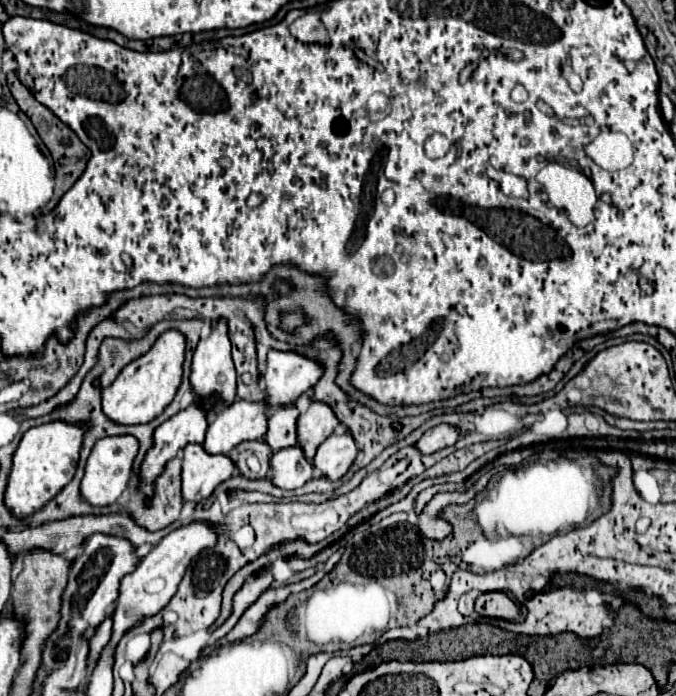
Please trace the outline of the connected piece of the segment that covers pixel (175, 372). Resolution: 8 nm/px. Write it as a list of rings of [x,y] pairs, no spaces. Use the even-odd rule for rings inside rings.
[[[179,331],[163,333],[157,343],[137,361],[131,361],[121,375],[113,381],[113,385],[101,391],[101,405],[107,419],[119,425],[137,425],[149,423],[171,403],[175,397],[181,373],[183,373],[183,353],[185,353],[185,339]]]

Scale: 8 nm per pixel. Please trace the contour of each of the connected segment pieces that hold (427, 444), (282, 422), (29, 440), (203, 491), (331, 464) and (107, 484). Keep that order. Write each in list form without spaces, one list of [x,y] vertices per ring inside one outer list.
[[[439,425],[429,429],[427,433],[421,435],[421,439],[413,445],[421,455],[431,455],[435,451],[441,451],[449,445],[453,445],[459,439],[459,433],[455,431],[455,427],[447,427],[447,425]]]
[[[287,407],[287,411],[271,413],[263,441],[271,447],[273,453],[279,449],[297,445],[297,435],[295,435],[295,419],[297,417],[299,417],[299,411],[295,407]]]
[[[55,421],[33,427],[23,435],[13,453],[7,491],[3,497],[7,509],[19,521],[25,521],[29,515],[43,509],[73,479],[79,461],[79,443],[83,441],[83,431],[85,431],[83,425],[69,425],[63,421]]]
[[[201,445],[183,449],[181,497],[185,503],[203,503],[213,491],[235,473],[227,455],[207,455]]]
[[[351,433],[331,435],[319,445],[313,457],[313,467],[319,469],[321,477],[325,477],[327,481],[339,481],[349,471],[355,457],[357,445]]]
[[[131,435],[123,437],[111,437],[111,439],[101,439],[95,449],[91,451],[85,467],[85,475],[81,481],[81,497],[93,505],[93,507],[107,507],[117,501],[117,497],[125,491],[131,471],[133,471],[133,459],[137,453],[137,439],[131,439]]]

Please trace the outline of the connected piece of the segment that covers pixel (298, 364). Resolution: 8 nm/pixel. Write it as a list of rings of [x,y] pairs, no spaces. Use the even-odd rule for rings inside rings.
[[[269,351],[267,355],[267,373],[263,377],[265,403],[269,409],[287,407],[309,387],[313,387],[323,375],[321,365],[299,355]]]

